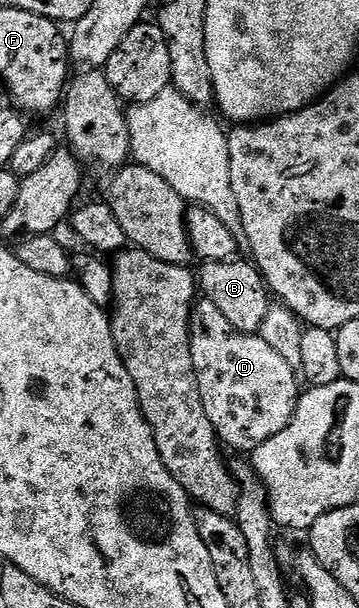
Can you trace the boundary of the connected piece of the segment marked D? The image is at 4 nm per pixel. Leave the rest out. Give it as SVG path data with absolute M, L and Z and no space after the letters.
M198 300L190 317L190 347L196 380L200 384L200 400L204 400L204 412L208 412L208 420L212 420L212 428L223 447L231 446L238 450L234 452L253 452L260 448L260 444L272 440L272 436L288 428L298 407L300 374L288 364L288 360L284 360L284 356L280 356L280 352L276 352L276 348L272 348L272 344L268 344L268 340L234 330L216 304Z

